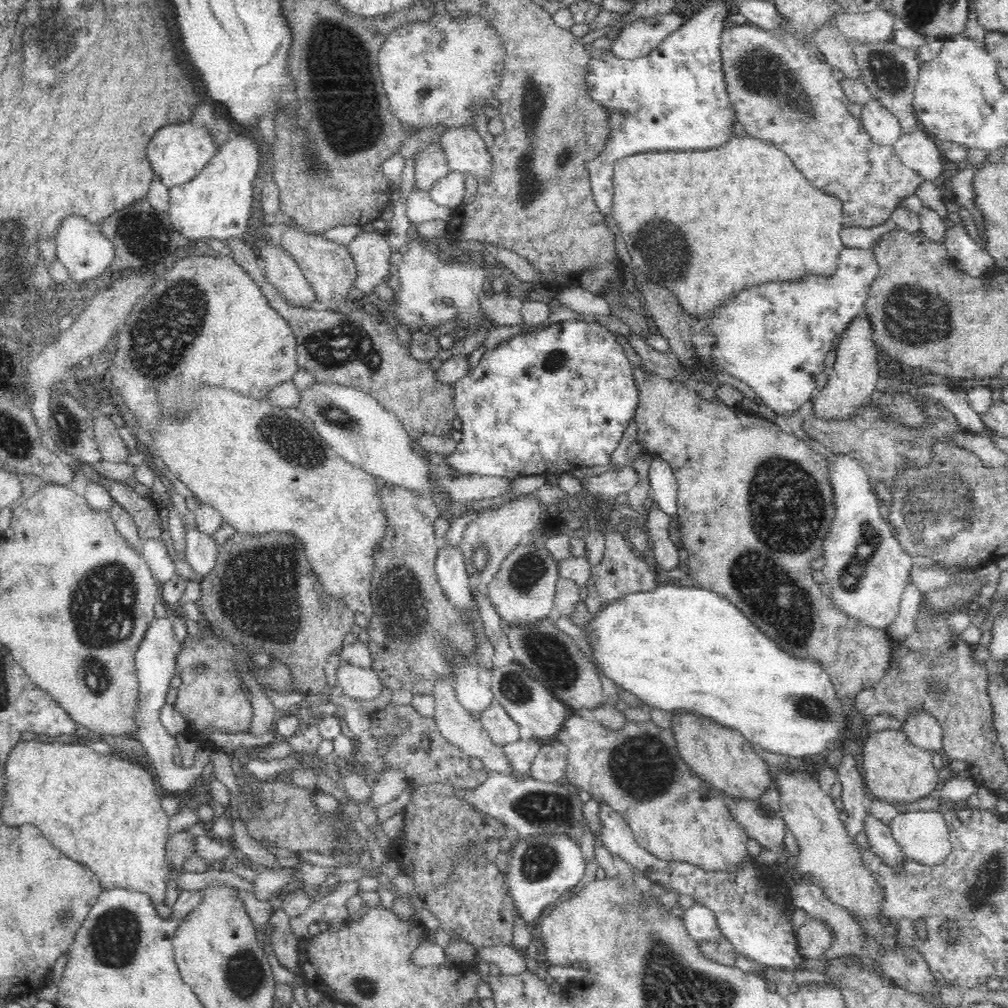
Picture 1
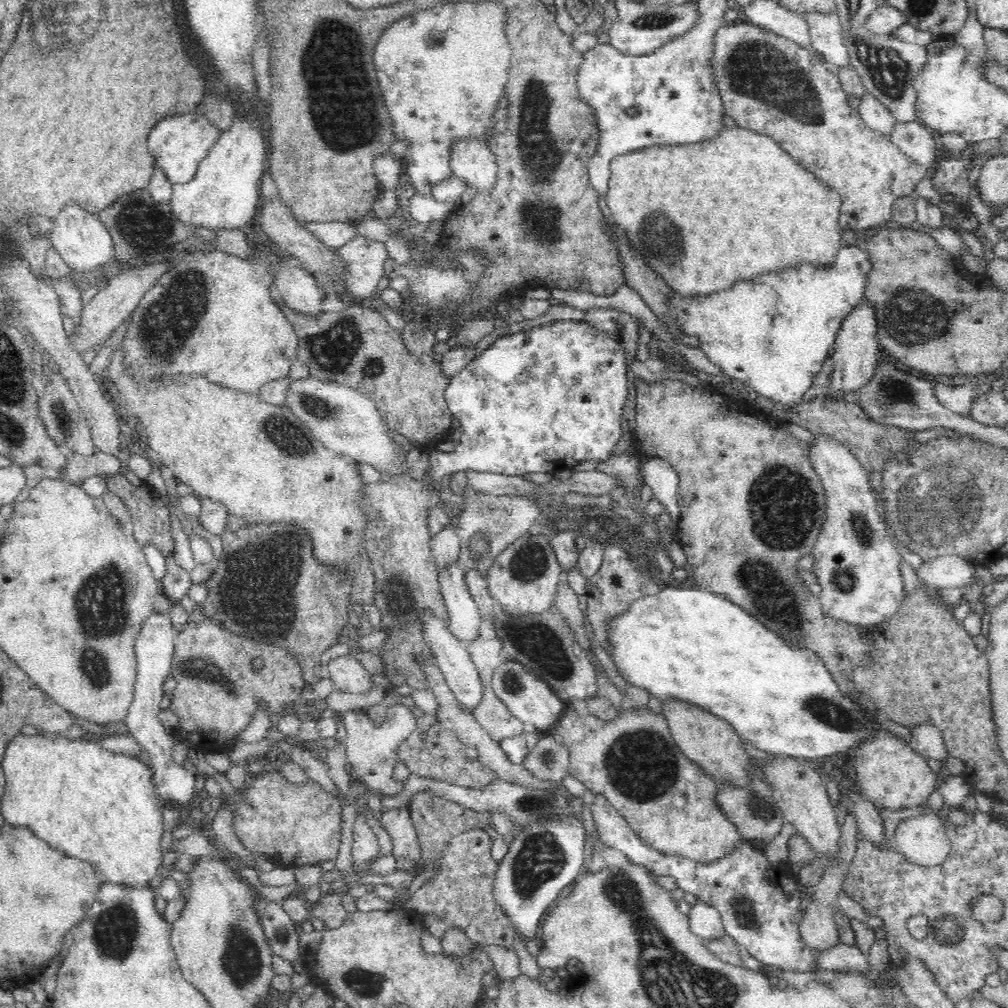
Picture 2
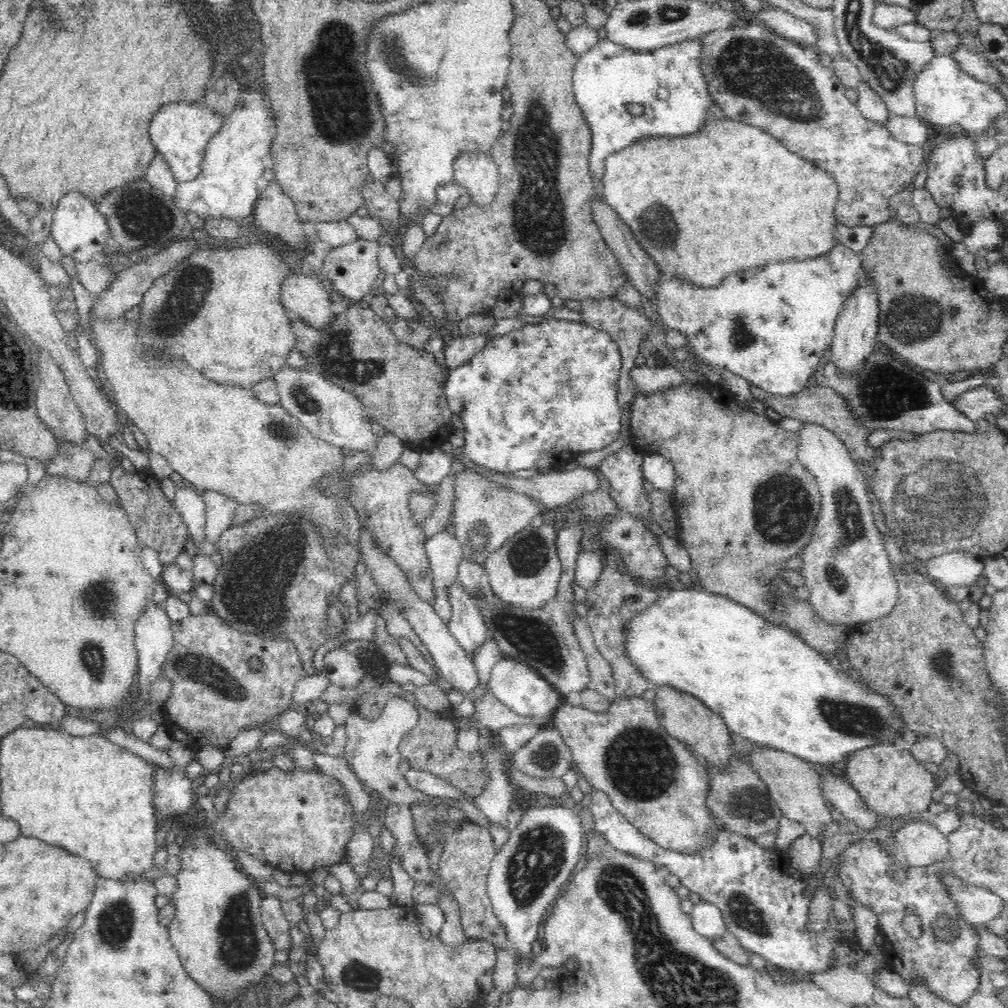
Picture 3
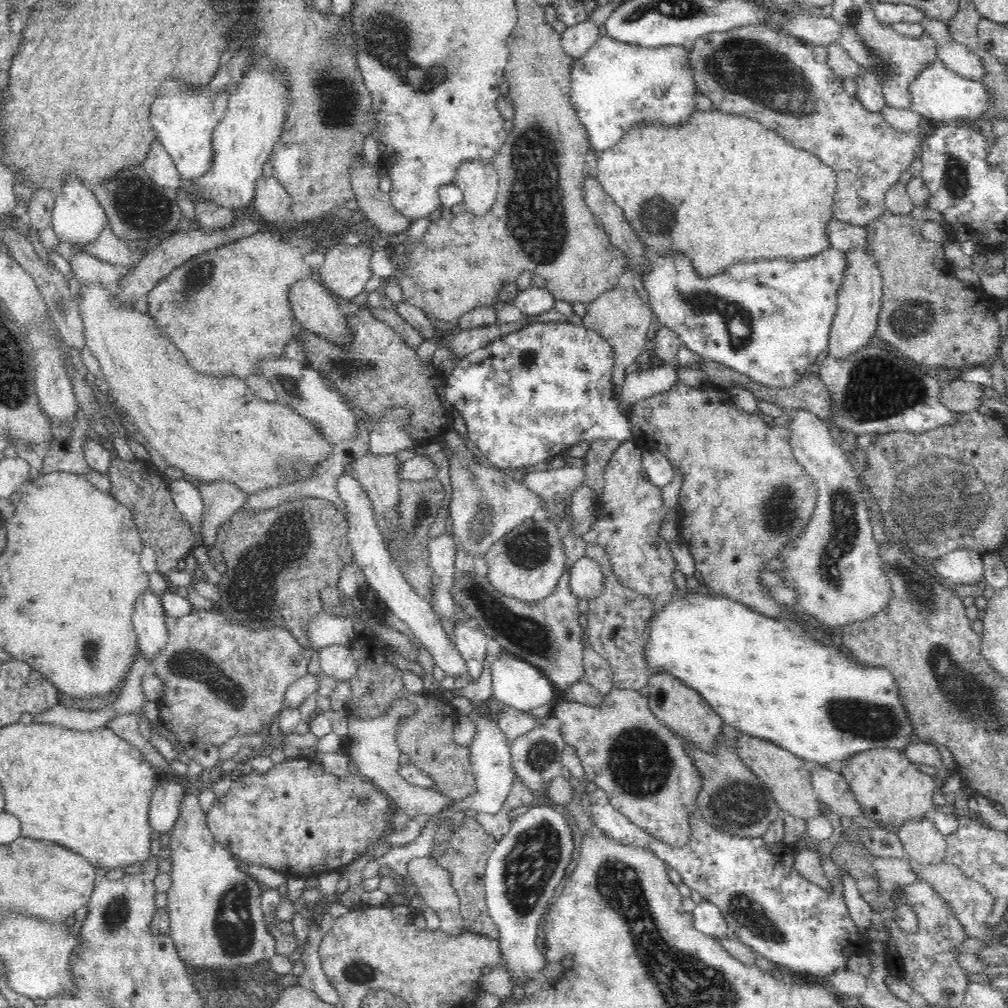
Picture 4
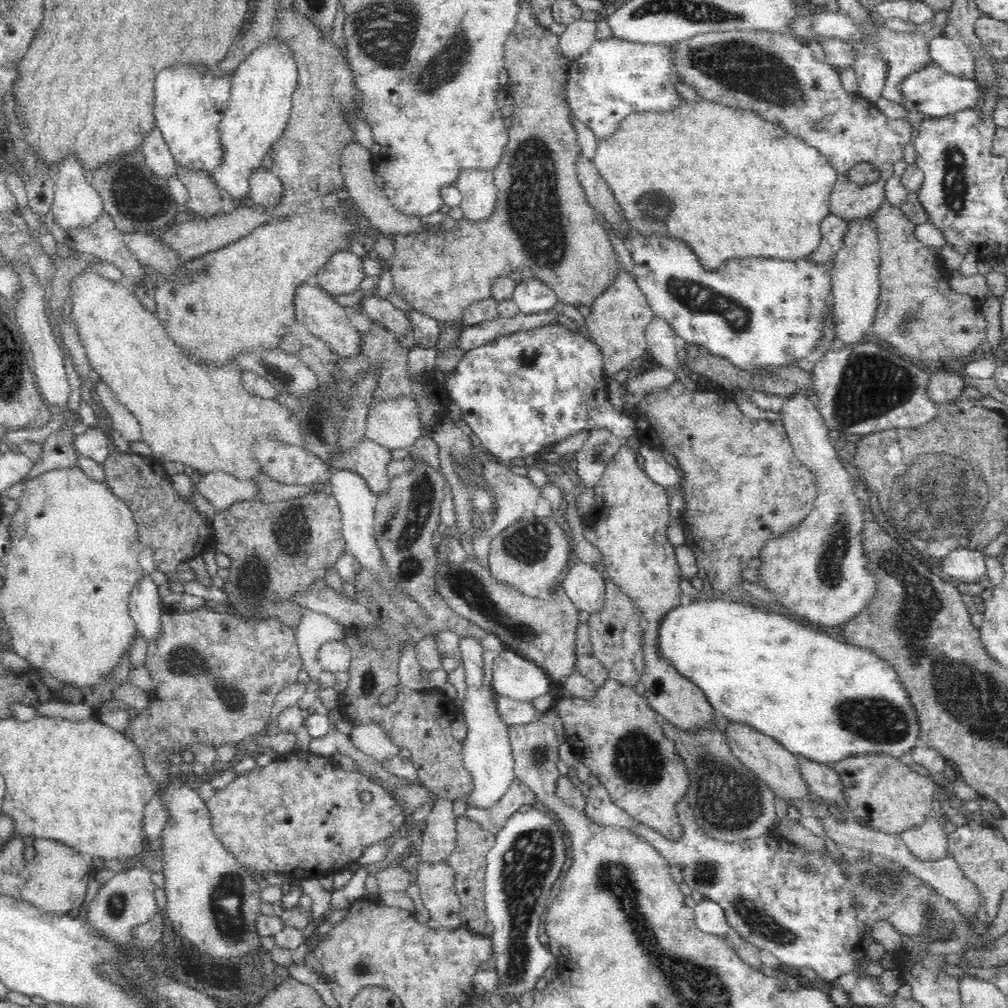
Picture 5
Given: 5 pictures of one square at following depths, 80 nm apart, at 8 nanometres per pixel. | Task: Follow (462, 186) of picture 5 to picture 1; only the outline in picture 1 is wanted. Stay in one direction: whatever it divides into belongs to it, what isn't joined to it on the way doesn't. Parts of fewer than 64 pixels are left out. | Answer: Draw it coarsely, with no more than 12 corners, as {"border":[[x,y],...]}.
{"border":[[474,129],[441,132],[451,170],[482,184],[492,156]]}

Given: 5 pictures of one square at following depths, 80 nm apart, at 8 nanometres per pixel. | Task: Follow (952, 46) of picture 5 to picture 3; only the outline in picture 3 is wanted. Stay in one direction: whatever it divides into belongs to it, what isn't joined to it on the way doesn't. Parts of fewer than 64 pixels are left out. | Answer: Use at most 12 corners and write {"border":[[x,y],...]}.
{"border":[[964,44],[949,56],[962,73],[992,86],[1004,76]]}

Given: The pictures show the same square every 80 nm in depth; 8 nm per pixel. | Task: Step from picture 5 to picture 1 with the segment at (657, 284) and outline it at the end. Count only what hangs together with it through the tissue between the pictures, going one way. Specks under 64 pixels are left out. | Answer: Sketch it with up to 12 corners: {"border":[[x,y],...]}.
{"border":[[873,247],[828,279],[745,287],[716,309],[714,363],[780,416],[865,310]]}

